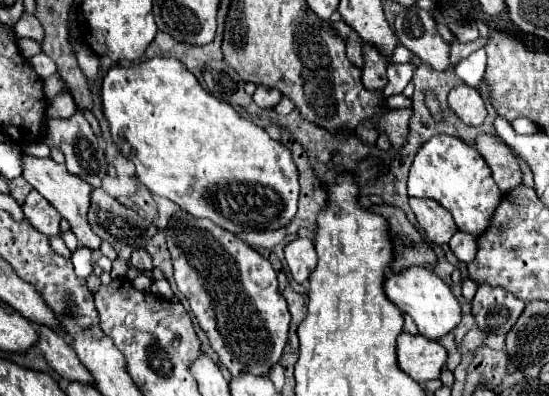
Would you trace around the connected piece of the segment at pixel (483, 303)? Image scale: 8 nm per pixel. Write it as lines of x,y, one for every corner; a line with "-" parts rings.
480,285
472,299
472,315
484,333
506,335
524,311
524,301
500,287

